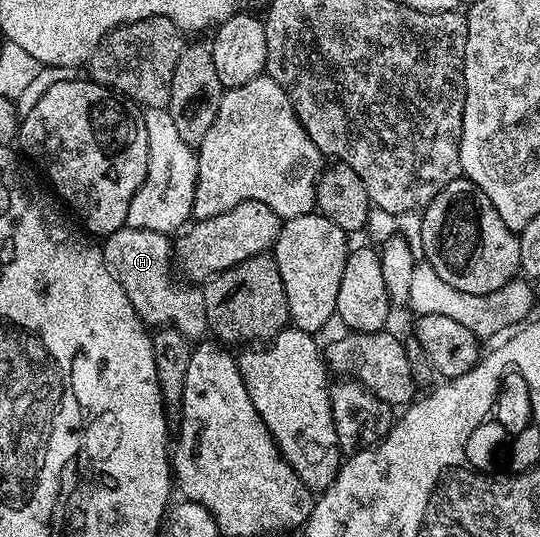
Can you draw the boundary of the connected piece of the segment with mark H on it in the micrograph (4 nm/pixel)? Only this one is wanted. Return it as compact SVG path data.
M127 224L104 239L101 255L146 327L172 328L190 340L206 337L209 321L205 295L196 285L173 279L175 246L170 235L151 232L147 228L131 228Z

